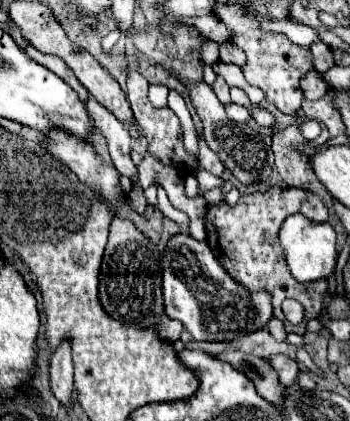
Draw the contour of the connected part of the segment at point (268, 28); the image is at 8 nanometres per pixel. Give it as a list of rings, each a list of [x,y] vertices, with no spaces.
[[[263,20],[263,22],[261,22],[261,28],[263,28],[265,32],[287,34],[287,37],[291,38],[295,44],[305,46],[305,48],[309,48],[309,46],[313,44],[313,40],[315,40],[315,42],[319,40],[317,30],[313,30],[313,28],[305,26],[305,24],[299,24],[299,22],[295,22],[295,20]]]

